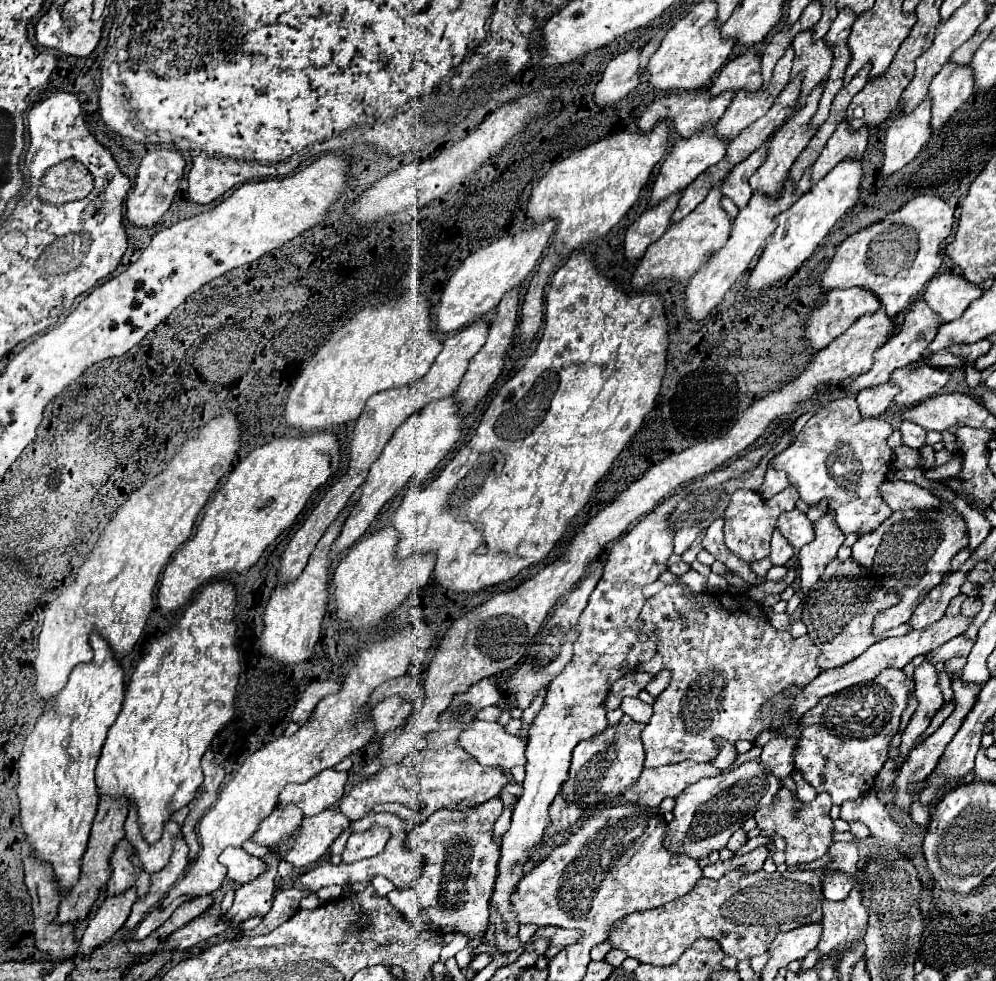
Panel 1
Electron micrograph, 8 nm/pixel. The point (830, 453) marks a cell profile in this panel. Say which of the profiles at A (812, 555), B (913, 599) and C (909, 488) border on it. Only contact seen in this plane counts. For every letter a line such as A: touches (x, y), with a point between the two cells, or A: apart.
A: touches (836, 523)
B: touches (878, 527)
C: touches (883, 497)

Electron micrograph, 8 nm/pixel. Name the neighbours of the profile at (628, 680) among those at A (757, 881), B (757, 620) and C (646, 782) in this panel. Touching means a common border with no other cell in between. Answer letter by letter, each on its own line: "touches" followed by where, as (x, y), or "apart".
A: apart
B: touches (646, 672)
C: apart

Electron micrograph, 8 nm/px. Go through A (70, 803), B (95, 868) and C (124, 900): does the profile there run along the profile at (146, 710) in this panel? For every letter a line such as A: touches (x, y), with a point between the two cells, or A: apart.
A: touches (104, 741)
B: touches (116, 799)
C: apart

